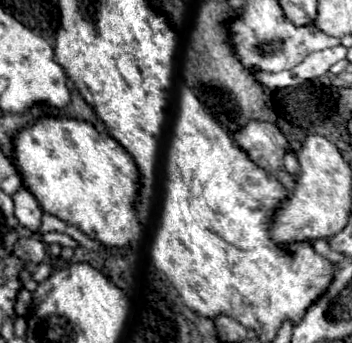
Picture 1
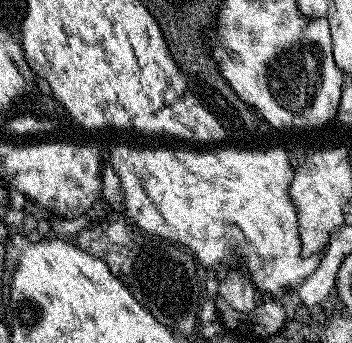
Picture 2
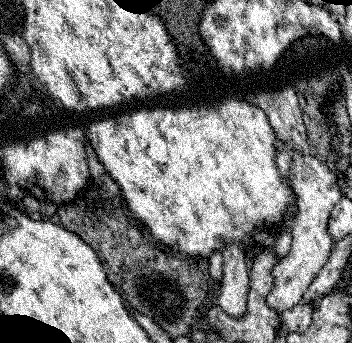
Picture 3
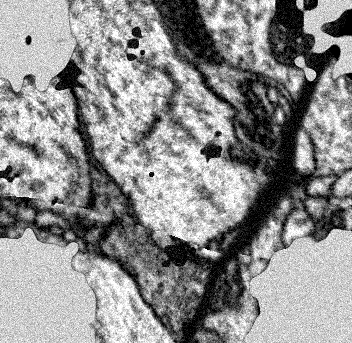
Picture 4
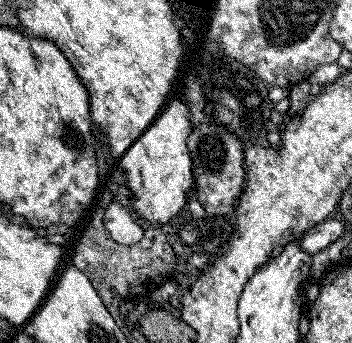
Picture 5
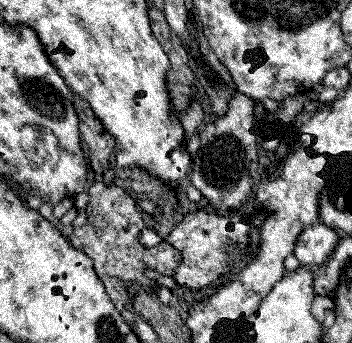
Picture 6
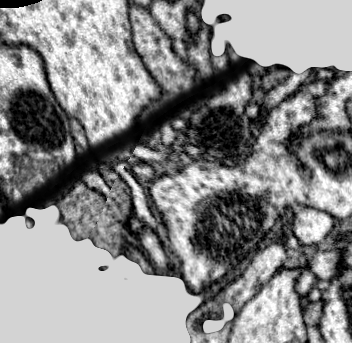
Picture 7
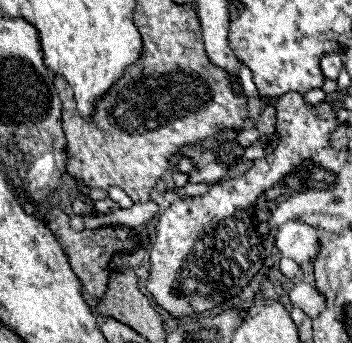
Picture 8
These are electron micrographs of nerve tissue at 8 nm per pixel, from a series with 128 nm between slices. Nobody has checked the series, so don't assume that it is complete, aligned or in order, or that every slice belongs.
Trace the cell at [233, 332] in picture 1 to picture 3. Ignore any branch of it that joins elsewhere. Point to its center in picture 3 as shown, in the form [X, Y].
[233, 296]

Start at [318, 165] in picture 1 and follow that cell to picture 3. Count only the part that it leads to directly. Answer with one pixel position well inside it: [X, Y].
[315, 184]

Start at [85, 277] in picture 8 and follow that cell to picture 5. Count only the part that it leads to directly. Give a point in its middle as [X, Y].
[135, 270]

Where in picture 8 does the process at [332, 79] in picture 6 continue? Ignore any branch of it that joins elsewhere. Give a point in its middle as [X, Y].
[333, 65]

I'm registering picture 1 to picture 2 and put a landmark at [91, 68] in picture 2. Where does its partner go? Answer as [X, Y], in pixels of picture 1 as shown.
[106, 56]

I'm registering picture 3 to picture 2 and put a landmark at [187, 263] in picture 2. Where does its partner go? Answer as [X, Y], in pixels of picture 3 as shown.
[190, 278]

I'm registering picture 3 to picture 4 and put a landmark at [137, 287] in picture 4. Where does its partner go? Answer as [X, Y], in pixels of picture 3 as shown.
[94, 255]

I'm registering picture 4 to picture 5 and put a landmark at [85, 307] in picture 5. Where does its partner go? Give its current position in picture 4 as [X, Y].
[144, 333]

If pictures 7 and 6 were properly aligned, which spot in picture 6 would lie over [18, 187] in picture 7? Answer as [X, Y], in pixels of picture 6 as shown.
[23, 155]

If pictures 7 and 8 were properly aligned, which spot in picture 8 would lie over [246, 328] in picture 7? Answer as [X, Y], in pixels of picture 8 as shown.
[246, 342]

